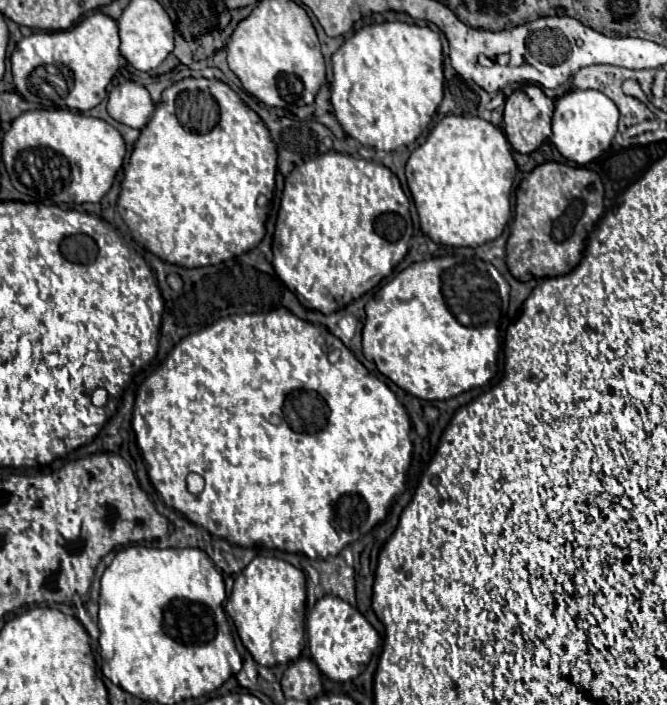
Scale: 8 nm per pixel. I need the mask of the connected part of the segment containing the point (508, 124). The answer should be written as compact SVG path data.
M528 84L520 90L514 90L508 96L506 108L504 108L504 134L516 152L530 154L538 150L546 138L552 136L552 130L550 130L552 110L554 110L554 102L546 98L542 88L536 84Z

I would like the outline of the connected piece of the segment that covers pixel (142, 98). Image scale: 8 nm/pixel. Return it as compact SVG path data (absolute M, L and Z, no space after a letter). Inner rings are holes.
M122 82L108 94L108 114L130 128L144 128L154 112L148 90L136 82Z

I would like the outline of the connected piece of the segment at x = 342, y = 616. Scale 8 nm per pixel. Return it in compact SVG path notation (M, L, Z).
M324 596L316 602L312 612L308 614L308 644L312 652L312 660L330 680L344 682L356 678L370 662L374 650L380 644L380 636L374 626L348 602L338 596Z

